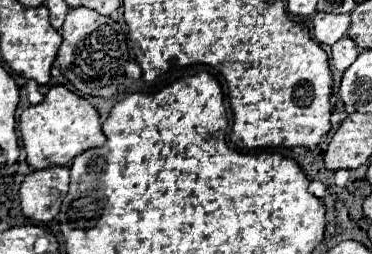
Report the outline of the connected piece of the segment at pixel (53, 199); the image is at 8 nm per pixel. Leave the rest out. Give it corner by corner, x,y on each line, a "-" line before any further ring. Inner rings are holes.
55,166
55,168
47,168
47,170
37,170
29,176
25,176
25,182
21,184
21,210
27,218
31,220
39,220
39,222
49,222
59,214
61,208
61,200
65,198
69,188
69,168
65,166

